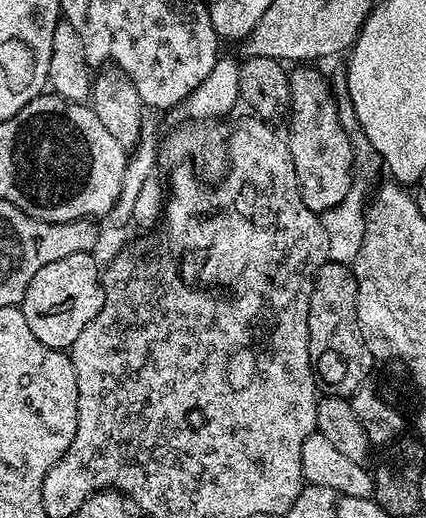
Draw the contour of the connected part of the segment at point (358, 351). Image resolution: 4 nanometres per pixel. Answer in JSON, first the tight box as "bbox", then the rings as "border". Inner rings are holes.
{"bbox":[309,262,373,397],"border":[[[328,262],[321,266],[321,270],[317,270],[313,290],[309,294],[309,358],[318,383],[324,389],[327,387],[332,393],[345,397],[350,397],[372,375],[373,357],[359,329],[356,298],[357,280],[351,264]]]}

